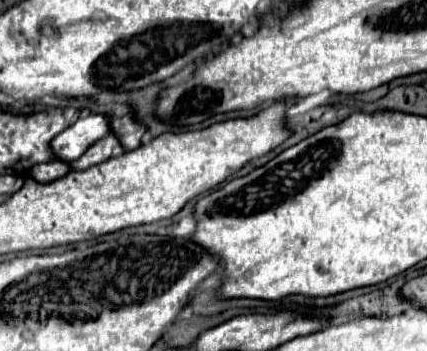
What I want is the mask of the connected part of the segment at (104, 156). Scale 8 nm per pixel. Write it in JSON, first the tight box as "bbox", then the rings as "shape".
{"bbox":[69,135,119,171],"shape":[[[105,135],[105,137],[99,139],[95,145],[91,145],[77,161],[73,161],[73,163],[69,163],[69,165],[71,165],[75,171],[83,171],[83,169],[87,169],[87,167],[91,167],[91,165],[97,165],[97,163],[107,161],[109,157],[115,155],[117,149],[119,149],[117,137]]]}

